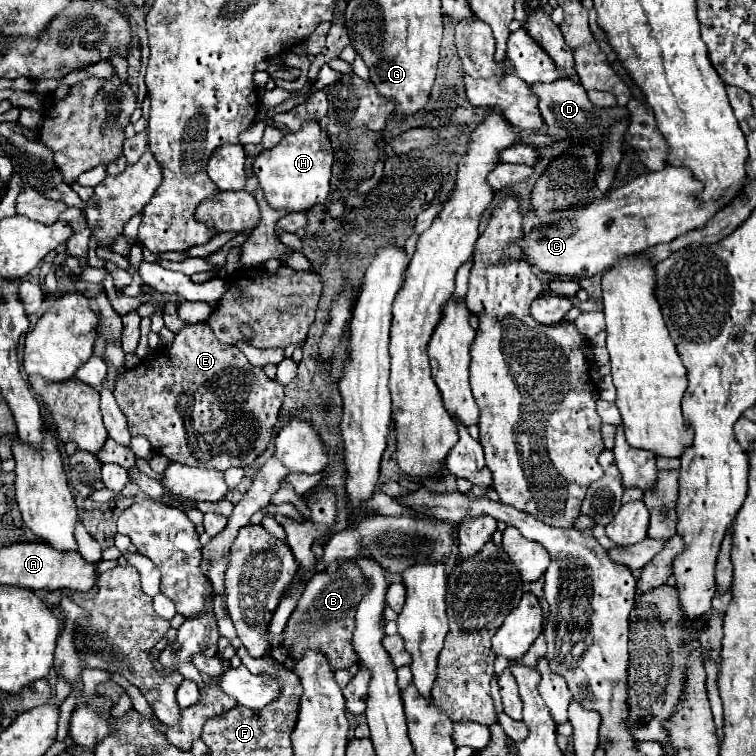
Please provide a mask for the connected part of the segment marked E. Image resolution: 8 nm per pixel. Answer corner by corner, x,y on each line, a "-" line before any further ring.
202,322
178,330
170,346
152,350
138,366
118,378
114,396
128,420
130,434
148,438
156,454
180,464
208,466
224,472
232,466
250,466
268,448
284,400
284,386
268,378
260,366
250,364
236,346
218,342
212,330

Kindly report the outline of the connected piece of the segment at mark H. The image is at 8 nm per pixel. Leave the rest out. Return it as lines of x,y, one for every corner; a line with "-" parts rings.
306,122
300,132
286,134
278,146
264,150
254,162
254,174
260,180
266,202
276,210
306,212
314,204
324,204
330,194
330,172
334,150
328,134
318,122

